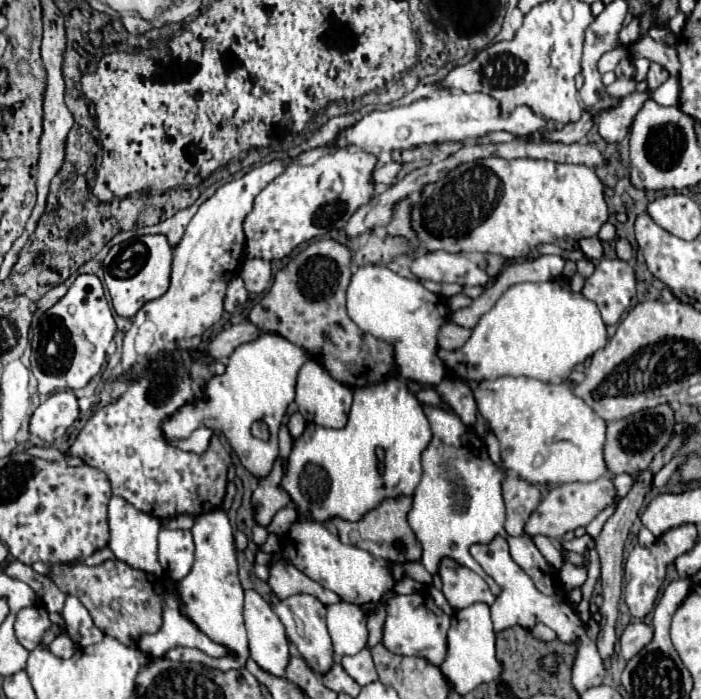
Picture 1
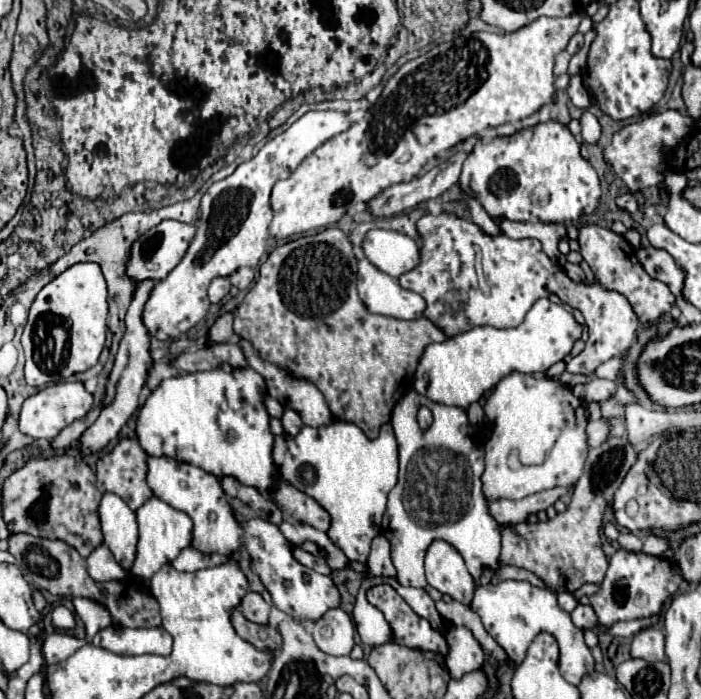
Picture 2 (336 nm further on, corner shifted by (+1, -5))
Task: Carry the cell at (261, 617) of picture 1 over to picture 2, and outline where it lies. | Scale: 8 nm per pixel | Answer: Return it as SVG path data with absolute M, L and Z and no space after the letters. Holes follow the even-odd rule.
M249 591L249 593L243 597L239 609L241 609L241 613L243 613L249 621L253 621L253 623L257 623L257 625L265 625L265 623L269 621L269 605L267 605L267 603L263 601L263 597L261 597L259 593L255 593L255 591Z

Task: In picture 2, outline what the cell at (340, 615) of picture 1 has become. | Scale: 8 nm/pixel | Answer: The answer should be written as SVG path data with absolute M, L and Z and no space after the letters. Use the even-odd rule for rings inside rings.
M341 607L329 609L313 627L317 647L329 655L349 655L355 645L353 635L355 625Z

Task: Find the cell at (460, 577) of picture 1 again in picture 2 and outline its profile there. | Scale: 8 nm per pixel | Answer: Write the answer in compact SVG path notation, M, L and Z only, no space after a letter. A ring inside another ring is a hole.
M437 539L429 545L425 557L425 575L427 583L443 595L449 595L463 605L469 605L473 601L477 585L467 571L459 551L447 541Z

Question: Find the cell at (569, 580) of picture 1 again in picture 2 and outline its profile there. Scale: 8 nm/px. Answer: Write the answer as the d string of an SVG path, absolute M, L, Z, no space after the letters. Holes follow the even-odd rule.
M619 549L609 559L609 569L601 583L601 591L591 595L589 601L599 617L599 623L603 625L611 625L627 619L643 619L661 613L663 603L677 591L681 579L683 577L679 567L669 559Z

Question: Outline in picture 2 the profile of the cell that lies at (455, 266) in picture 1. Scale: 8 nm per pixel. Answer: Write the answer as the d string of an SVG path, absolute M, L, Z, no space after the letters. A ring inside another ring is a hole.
M369 231L363 241L363 251L377 269L391 277L401 277L403 273L415 269L421 261L417 243L399 231Z

